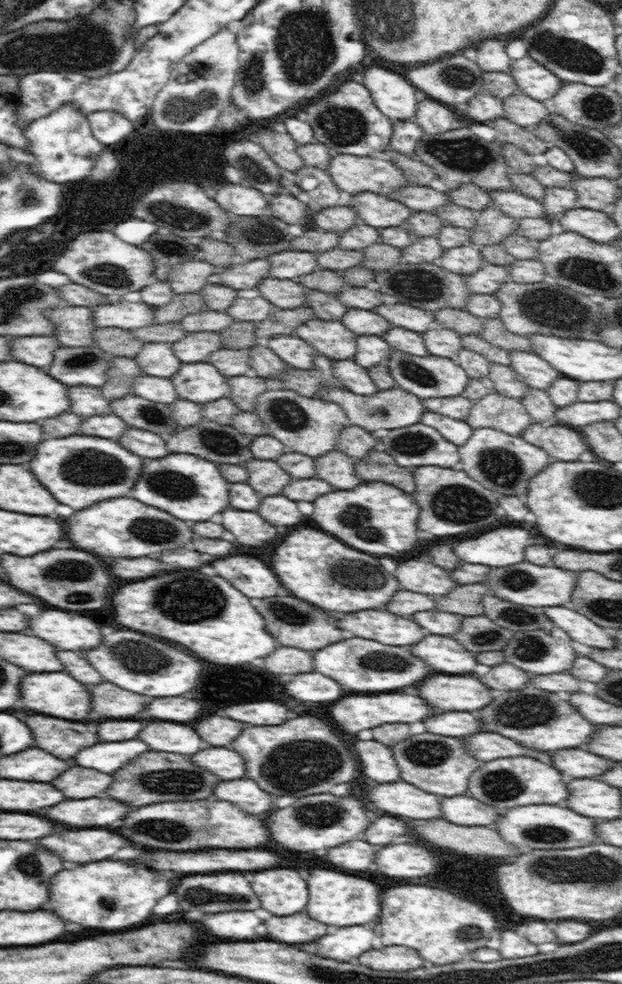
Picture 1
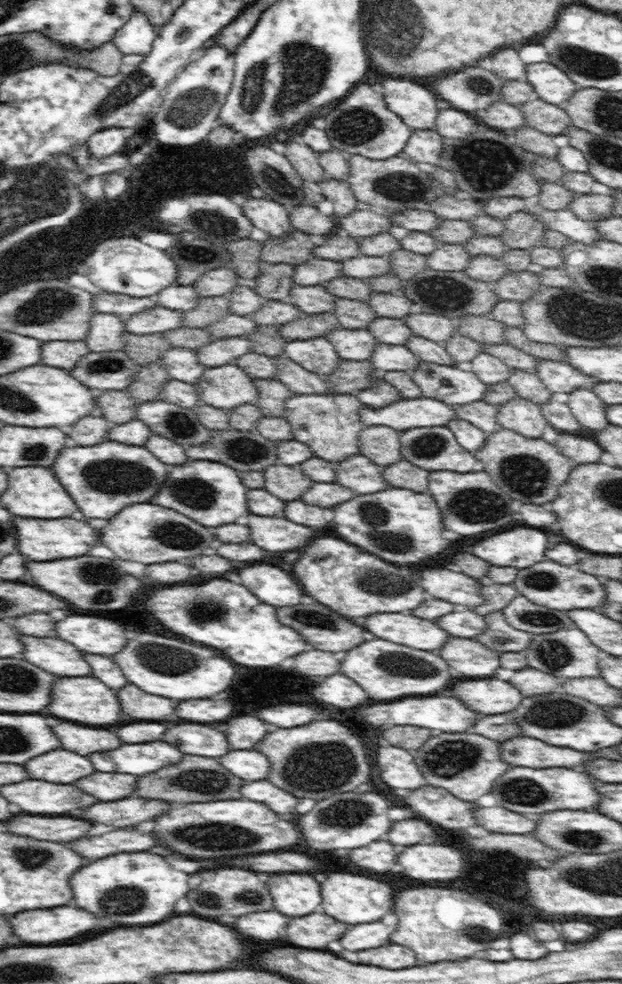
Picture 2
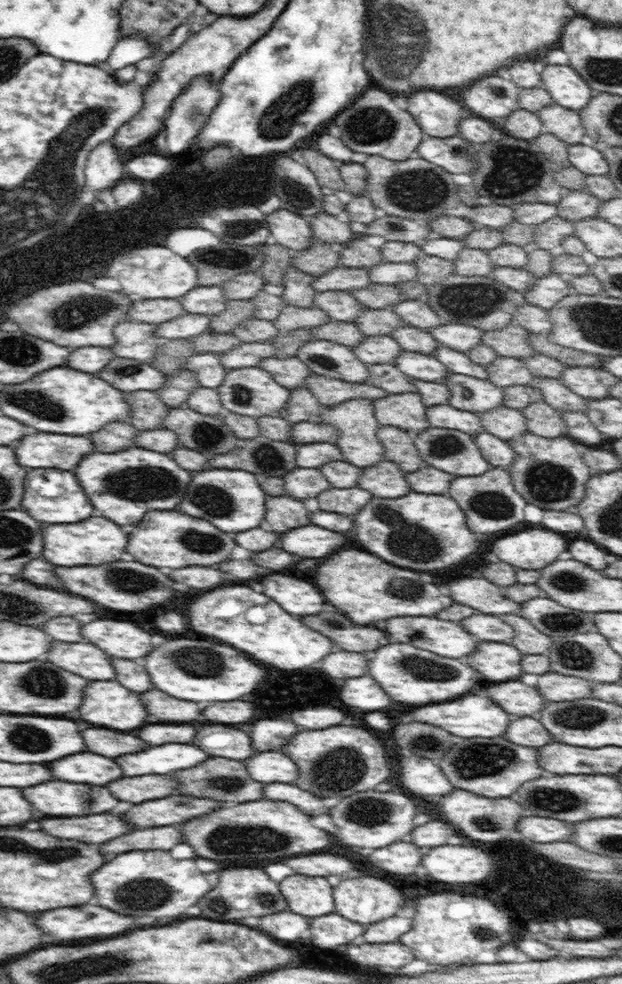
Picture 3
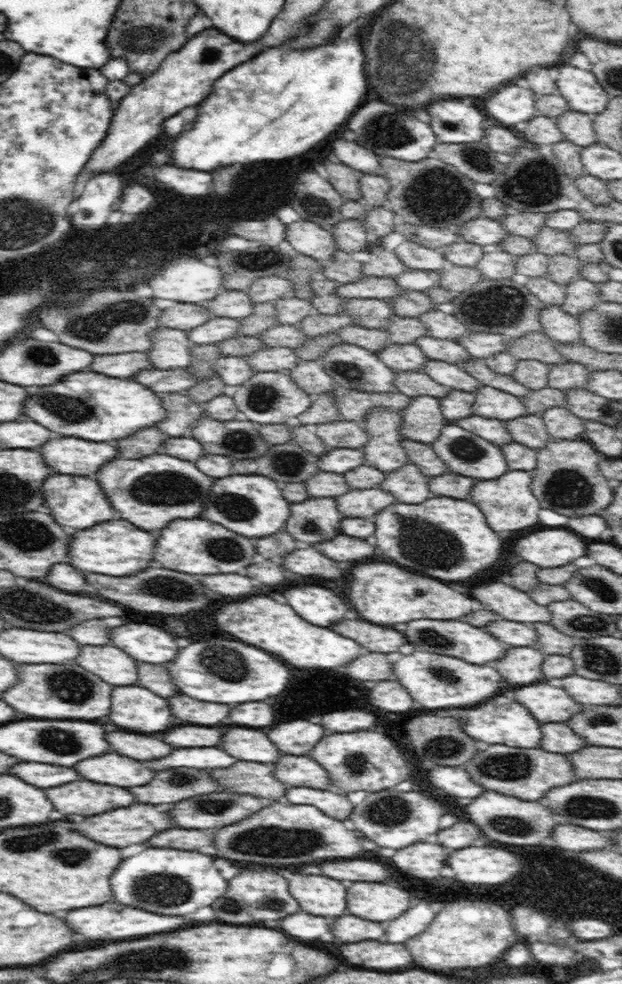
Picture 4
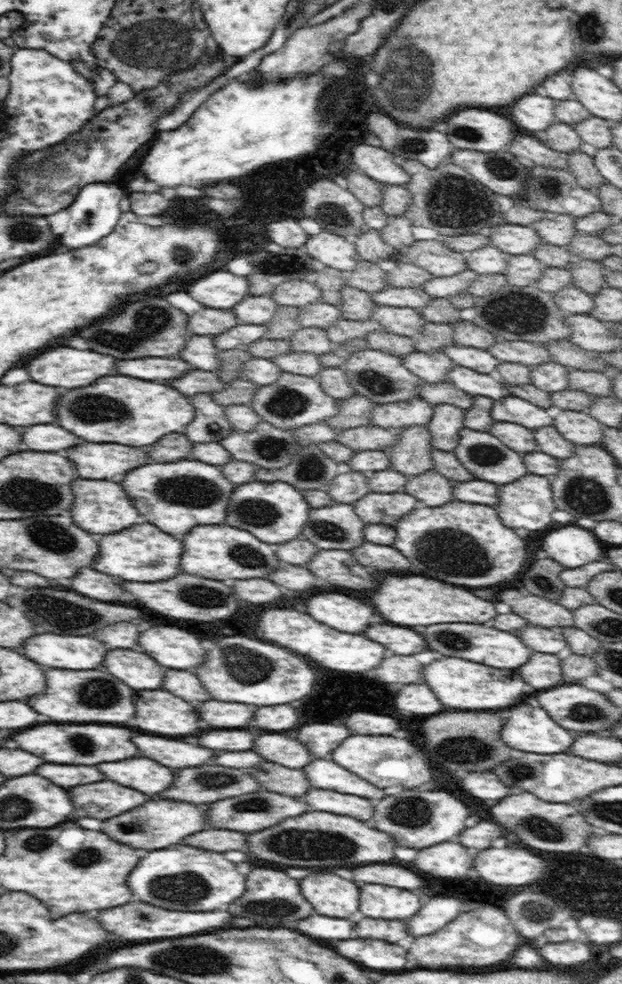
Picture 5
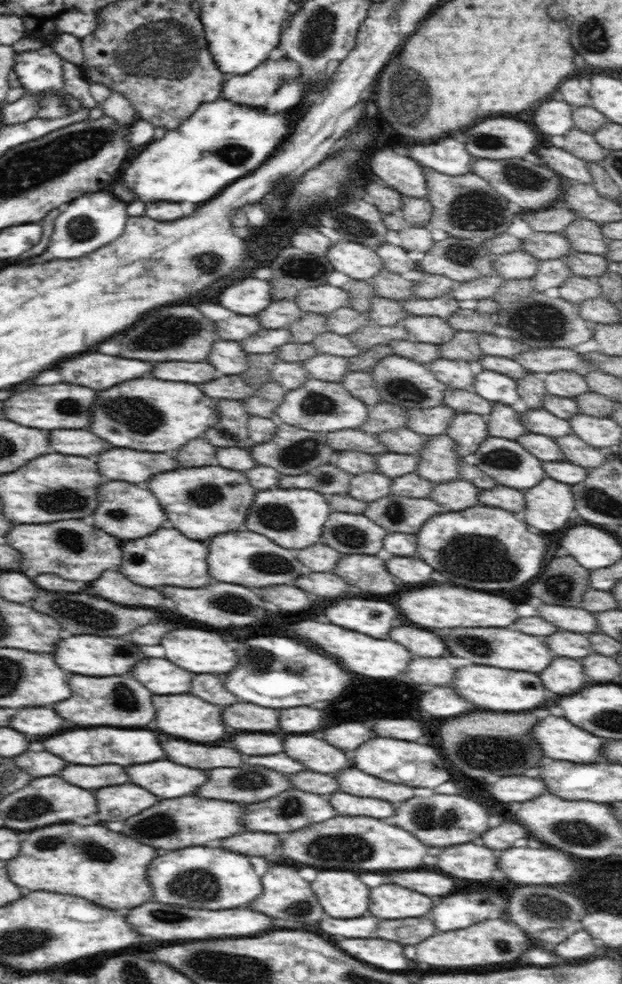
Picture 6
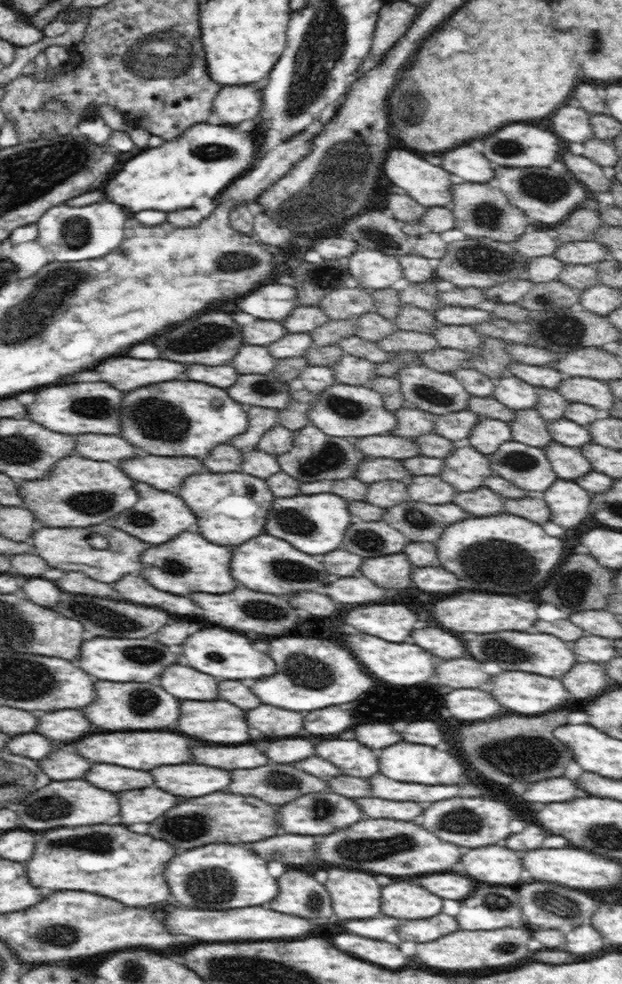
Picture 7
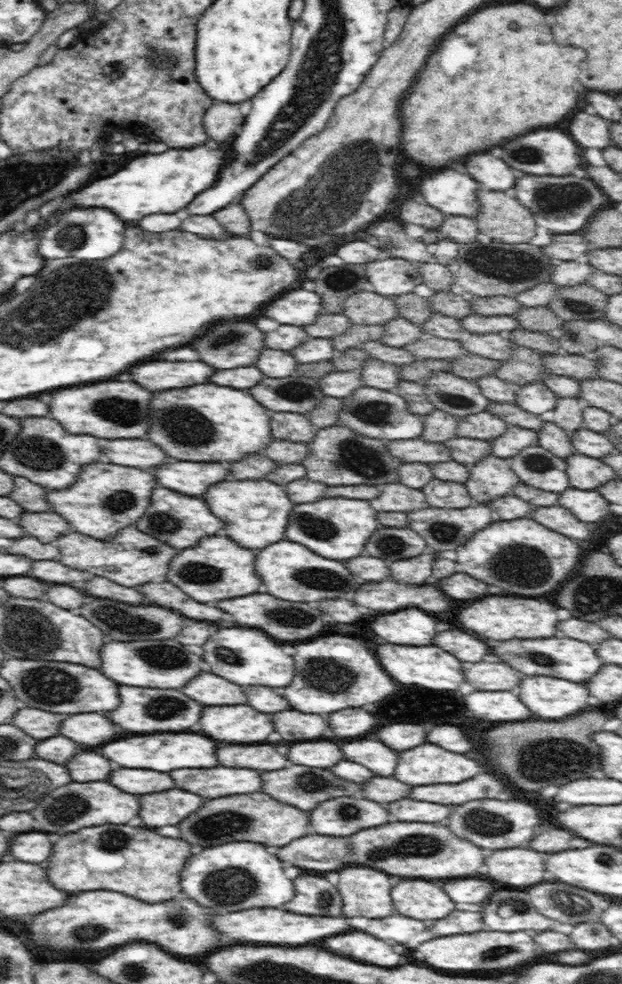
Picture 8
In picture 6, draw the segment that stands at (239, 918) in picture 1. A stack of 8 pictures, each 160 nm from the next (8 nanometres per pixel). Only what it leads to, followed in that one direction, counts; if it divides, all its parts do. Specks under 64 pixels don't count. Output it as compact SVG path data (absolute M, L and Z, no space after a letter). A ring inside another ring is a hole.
M350 918L350 920L322 920L320 930L330 936L342 936L342 938L376 938L376 926L380 920L372 918Z

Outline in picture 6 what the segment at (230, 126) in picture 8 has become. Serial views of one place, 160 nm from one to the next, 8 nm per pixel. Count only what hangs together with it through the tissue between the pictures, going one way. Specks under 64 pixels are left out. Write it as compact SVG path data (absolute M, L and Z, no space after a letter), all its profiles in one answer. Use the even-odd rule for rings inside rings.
M291 58L267 59L246 74L231 75L222 84L224 99L228 102L256 109L266 106L278 90L282 79L300 77L299 65Z

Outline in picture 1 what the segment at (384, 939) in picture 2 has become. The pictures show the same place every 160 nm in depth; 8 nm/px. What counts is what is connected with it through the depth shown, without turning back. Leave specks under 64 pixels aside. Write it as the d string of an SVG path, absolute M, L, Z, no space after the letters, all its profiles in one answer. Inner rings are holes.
M368 926L333 928L330 933L312 942L316 946L314 954L324 954L324 958L348 962L372 949L375 933Z

